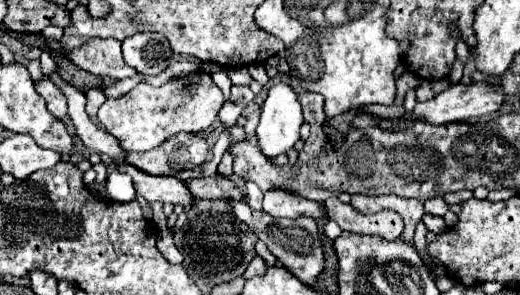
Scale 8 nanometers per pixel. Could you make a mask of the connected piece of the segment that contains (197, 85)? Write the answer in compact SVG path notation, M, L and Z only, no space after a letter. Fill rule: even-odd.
M195 72L185 78L173 78L165 86L153 88L139 82L129 94L121 98L109 98L99 108L99 122L113 134L121 148L127 152L151 150L179 132L205 132L215 120L223 106L223 92L213 84L207 72Z

